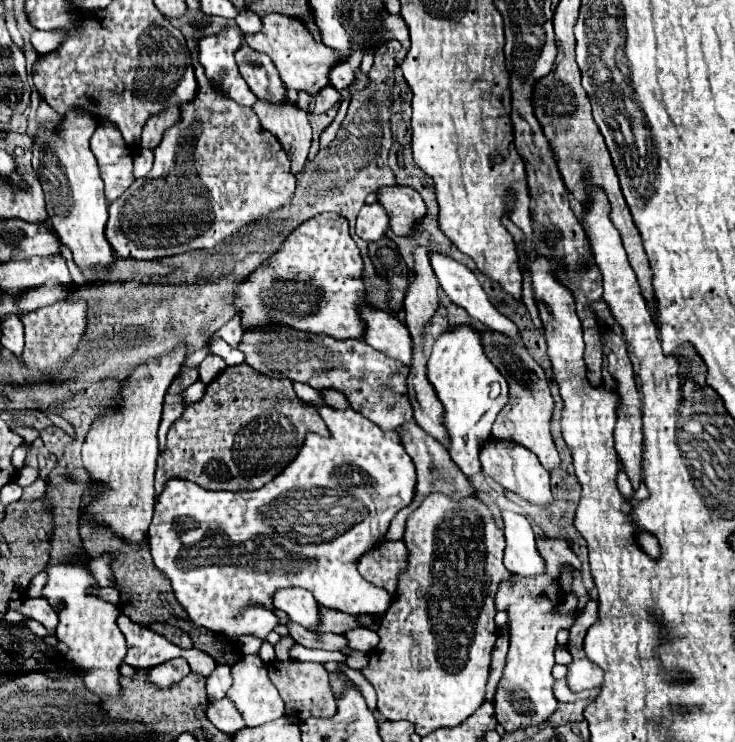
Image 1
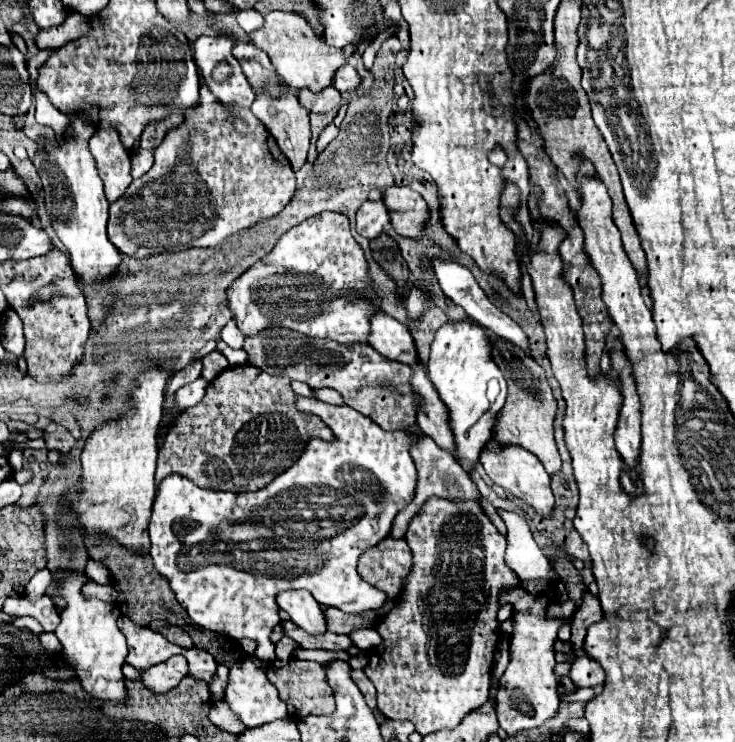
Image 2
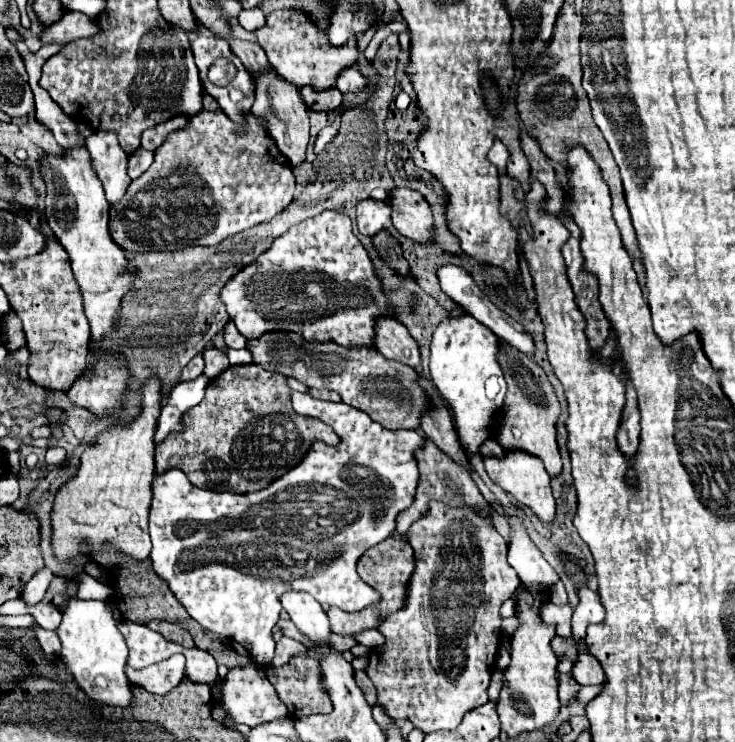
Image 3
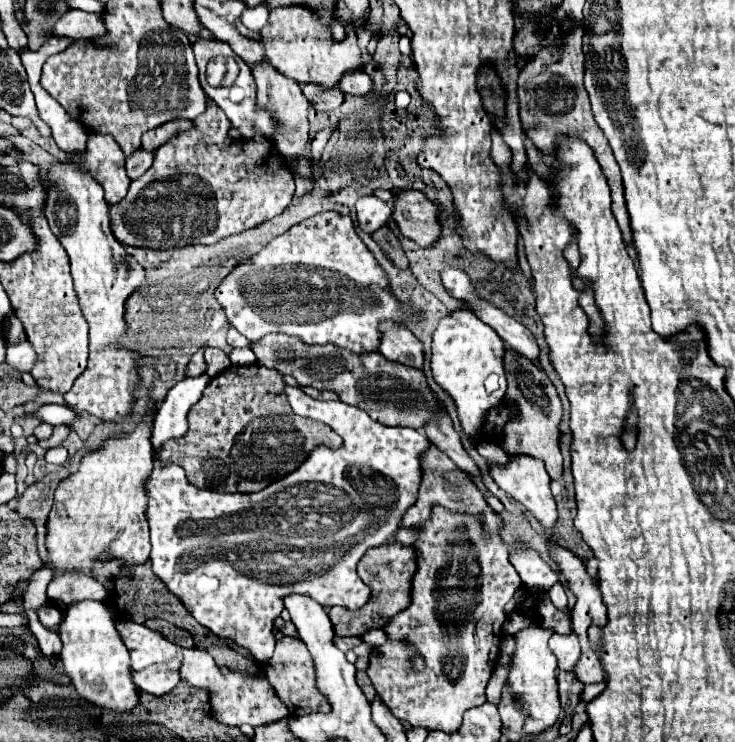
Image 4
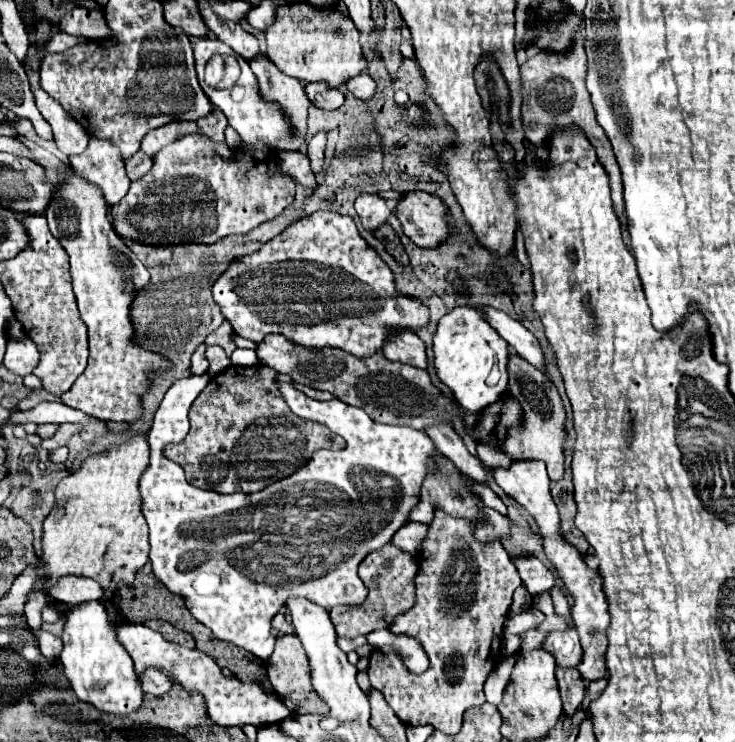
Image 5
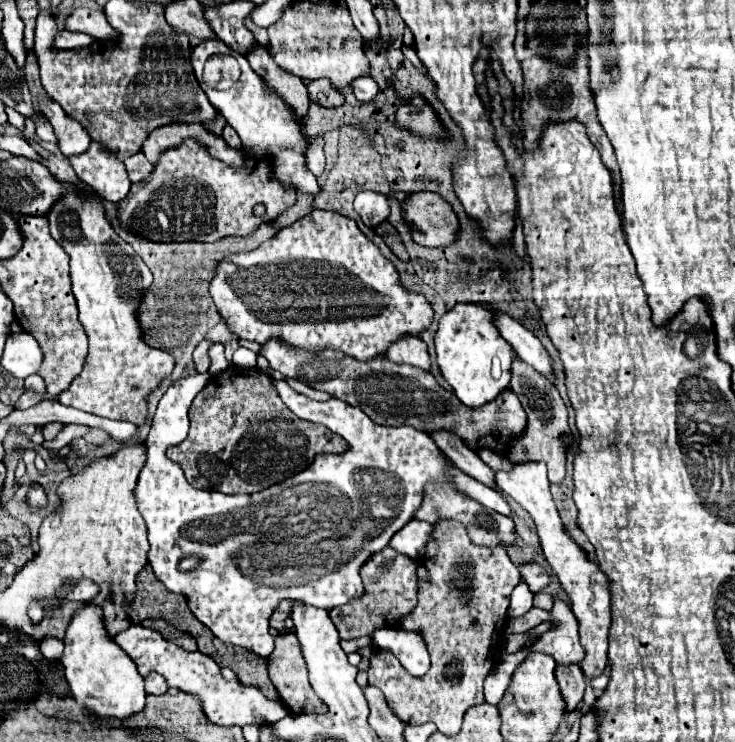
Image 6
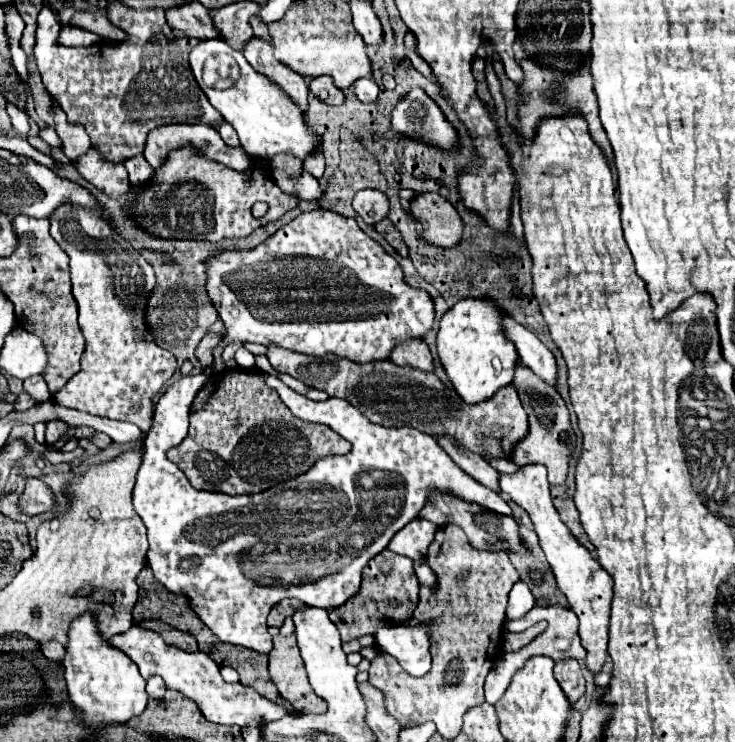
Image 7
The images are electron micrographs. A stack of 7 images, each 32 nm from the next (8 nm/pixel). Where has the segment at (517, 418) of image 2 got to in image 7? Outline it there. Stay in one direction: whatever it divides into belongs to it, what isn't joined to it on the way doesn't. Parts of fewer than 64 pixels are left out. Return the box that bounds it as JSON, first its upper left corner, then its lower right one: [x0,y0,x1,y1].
[510,364,576,484]

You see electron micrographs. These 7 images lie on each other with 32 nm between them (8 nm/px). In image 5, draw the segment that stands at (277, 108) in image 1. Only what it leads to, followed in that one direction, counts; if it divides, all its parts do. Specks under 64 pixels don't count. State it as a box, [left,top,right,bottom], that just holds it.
[250,56,310,152]

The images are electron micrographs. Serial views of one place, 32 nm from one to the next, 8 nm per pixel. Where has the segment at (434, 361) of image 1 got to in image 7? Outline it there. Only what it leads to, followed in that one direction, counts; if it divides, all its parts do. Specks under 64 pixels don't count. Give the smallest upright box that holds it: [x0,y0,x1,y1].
[436,298,518,404]

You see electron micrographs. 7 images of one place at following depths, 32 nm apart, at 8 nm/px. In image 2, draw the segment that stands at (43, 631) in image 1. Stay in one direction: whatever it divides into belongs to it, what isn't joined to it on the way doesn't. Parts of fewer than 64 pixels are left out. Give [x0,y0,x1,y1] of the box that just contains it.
[8,616,44,634]

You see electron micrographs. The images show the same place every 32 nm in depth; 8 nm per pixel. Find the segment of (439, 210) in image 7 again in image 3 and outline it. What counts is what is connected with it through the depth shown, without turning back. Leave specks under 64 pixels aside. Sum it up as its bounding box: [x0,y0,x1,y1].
[388,188,432,242]

